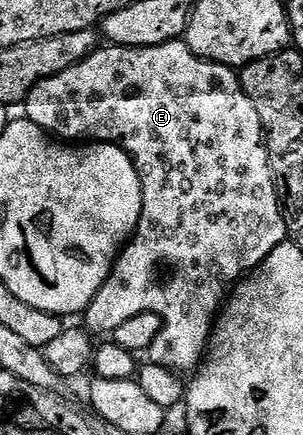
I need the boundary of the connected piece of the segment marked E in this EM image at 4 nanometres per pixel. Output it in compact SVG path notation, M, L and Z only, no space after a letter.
M178 40L176 42L168 42L167 44L159 44L158 46L148 46L147 48L139 48L138 50L132 50L130 46L115 46L112 44L102 45L91 56L87 56L87 60L83 60L79 64L75 64L71 68L67 68L67 72L59 72L59 76L51 76L45 78L39 84L35 84L35 88L31 88L31 92L25 97L23 103L24 117L29 118L35 124L39 124L39 128L43 128L45 133L50 136L56 136L61 140L88 140L89 142L109 142L112 146L120 146L122 150L129 153L129 158L135 164L137 169L137 175L141 181L141 191L143 192L143 208L141 209L141 215L139 216L139 224L137 225L137 233L133 235L128 246L122 250L121 254L113 264L113 270L107 276L107 280L103 284L103 288L99 288L99 292L95 292L95 300L91 300L91 304L83 312L84 329L88 331L90 335L98 336L97 334L105 334L101 336L112 335L115 328L119 328L119 324L123 324L123 320L131 320L131 316L139 316L143 312L151 312L155 316L161 318L161 331L155 336L155 340L150 344L147 351L147 358L149 362L159 364L163 368L171 368L178 372L196 371L197 367L201 365L203 361L203 355L206 353L209 345L209 340L213 332L215 325L215 319L218 317L219 311L222 309L223 303L226 301L227 295L232 291L233 287L246 277L250 272L256 270L257 265L272 252L274 248L281 242L286 241L287 235L285 232L285 216L283 213L283 207L280 198L277 197L277 185L273 179L273 173L271 172L271 164L269 163L269 153L265 147L265 133L263 128L259 124L259 112L255 112L255 104L251 104L249 97L241 91L241 84L238 75L234 73L230 67L220 66L217 62L208 62L203 60L199 56L195 56L195 52L191 52L189 47L185 45L184 41Z

